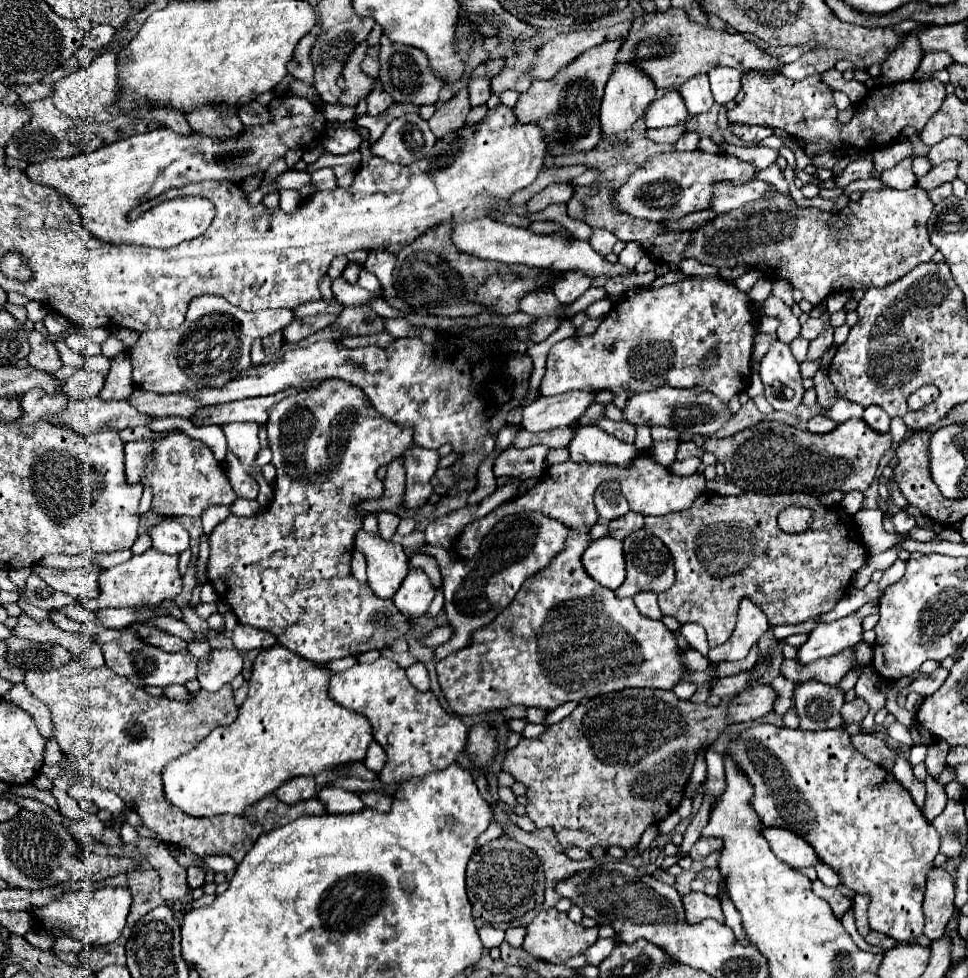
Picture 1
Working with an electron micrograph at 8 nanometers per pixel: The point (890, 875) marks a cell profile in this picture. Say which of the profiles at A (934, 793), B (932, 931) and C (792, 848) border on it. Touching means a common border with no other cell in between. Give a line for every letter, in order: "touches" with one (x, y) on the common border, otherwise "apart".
A: touches (925, 816)
B: touches (923, 900)
C: touches (798, 836)

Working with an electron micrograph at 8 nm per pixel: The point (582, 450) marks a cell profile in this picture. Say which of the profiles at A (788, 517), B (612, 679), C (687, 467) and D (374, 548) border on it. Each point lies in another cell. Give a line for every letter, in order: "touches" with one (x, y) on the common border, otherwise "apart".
A: apart
B: touches (605, 463)
C: apart
D: apart

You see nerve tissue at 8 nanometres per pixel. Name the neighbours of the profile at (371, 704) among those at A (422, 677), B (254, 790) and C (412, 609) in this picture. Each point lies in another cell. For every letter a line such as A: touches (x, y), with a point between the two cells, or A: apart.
A: touches (413, 684)
B: touches (349, 708)
C: apart

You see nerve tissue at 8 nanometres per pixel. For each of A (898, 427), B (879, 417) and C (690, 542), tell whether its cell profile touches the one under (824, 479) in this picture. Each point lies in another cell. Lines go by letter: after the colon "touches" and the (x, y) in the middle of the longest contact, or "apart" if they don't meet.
A: touches (891, 438)
B: touches (872, 428)
C: touches (782, 493)

